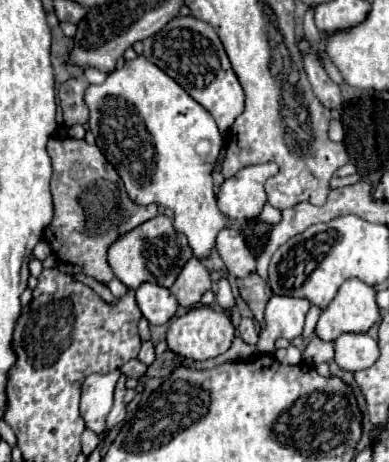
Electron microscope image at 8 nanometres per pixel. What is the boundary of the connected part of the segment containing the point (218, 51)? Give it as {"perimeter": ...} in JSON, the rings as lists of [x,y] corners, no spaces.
{"perimeter":[[[192,16],[170,20],[156,36],[146,38],[144,58],[164,70],[172,80],[176,80],[198,104],[202,104],[216,120],[220,132],[226,132],[232,122],[244,112],[244,92],[228,62],[224,46],[216,30]]]}

